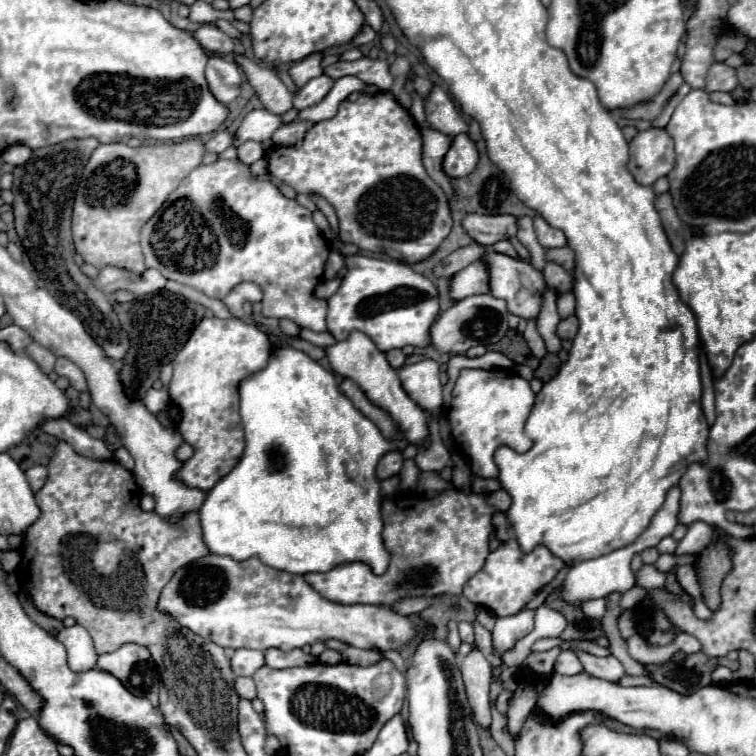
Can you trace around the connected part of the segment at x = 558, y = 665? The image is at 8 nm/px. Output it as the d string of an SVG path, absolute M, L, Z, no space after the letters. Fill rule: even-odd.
M561 651L559 653L559 657L555 661L555 673L559 673L559 675L577 675L581 671L583 671L583 667L571 651Z

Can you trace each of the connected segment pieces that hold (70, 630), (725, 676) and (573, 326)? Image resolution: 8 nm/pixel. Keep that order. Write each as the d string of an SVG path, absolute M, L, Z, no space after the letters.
M81 625L65 627L57 633L57 641L65 645L69 667L73 671L89 671L97 665L97 653L93 649L93 639L85 627Z
M717 667L717 669L713 669L711 679L713 679L717 685L721 685L721 683L731 683L731 681L733 681L733 673L731 673L731 669L727 669L727 667Z
M569 315L569 317L565 317L565 319L561 319L559 321L559 325L557 325L557 337L563 341L563 339L567 339L567 341L573 341L573 337L577 335L577 327L579 327L579 321L577 321L577 317L575 315Z

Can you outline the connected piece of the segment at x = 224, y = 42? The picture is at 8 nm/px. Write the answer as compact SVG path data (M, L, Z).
M201 25L197 31L193 31L193 37L201 43L207 51L221 51L221 53L233 53L233 41L229 35L225 35L215 25Z

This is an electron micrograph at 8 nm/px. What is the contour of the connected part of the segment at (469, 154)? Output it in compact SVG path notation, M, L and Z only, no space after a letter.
M463 133L463 135L457 135L453 139L453 145L451 145L449 153L445 155L443 169L453 179L455 177L465 177L475 169L477 161L479 161L479 157L477 157L475 143L469 139L467 133Z

